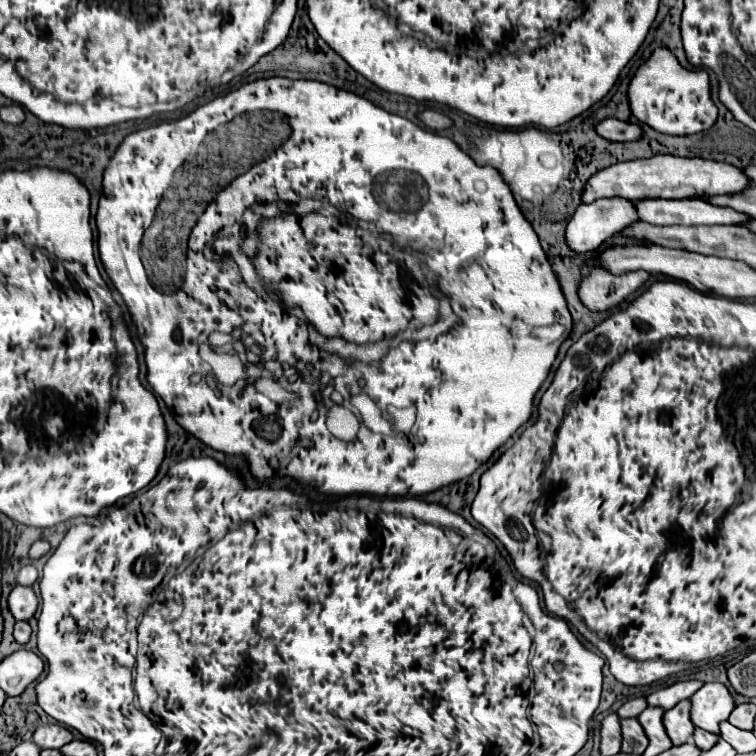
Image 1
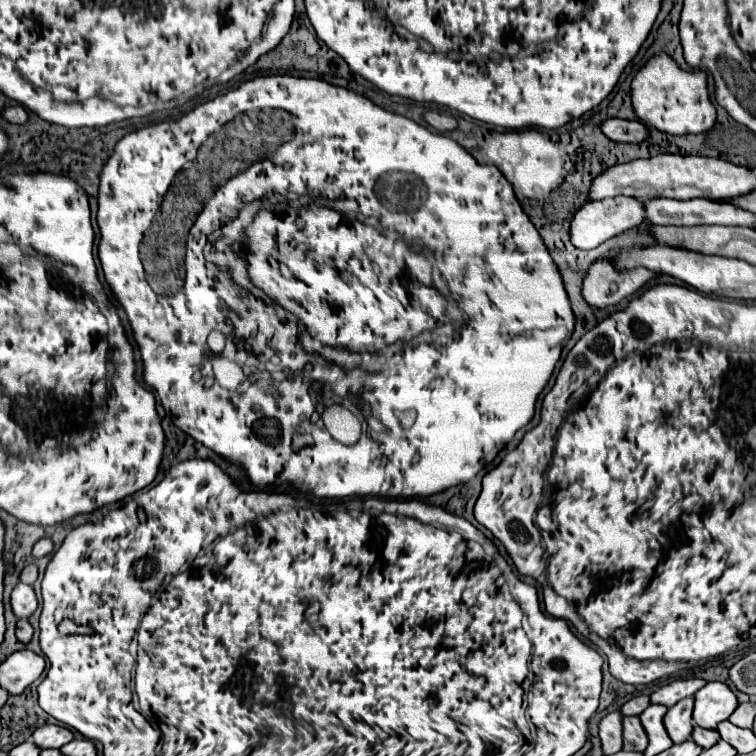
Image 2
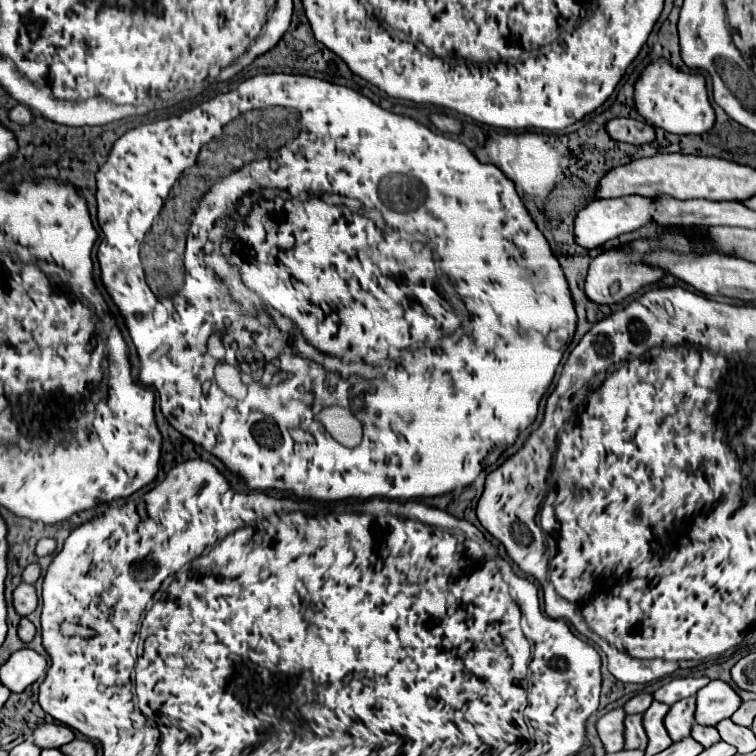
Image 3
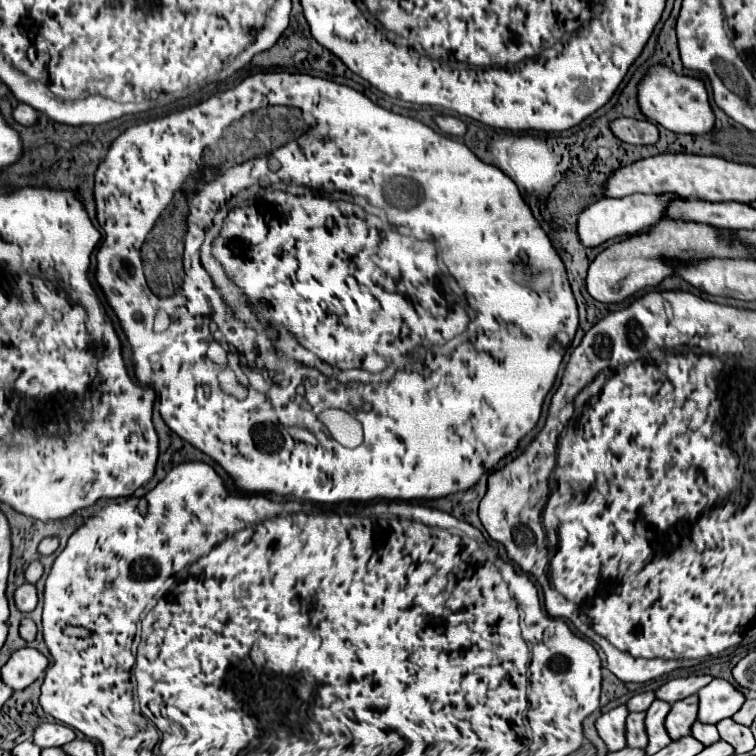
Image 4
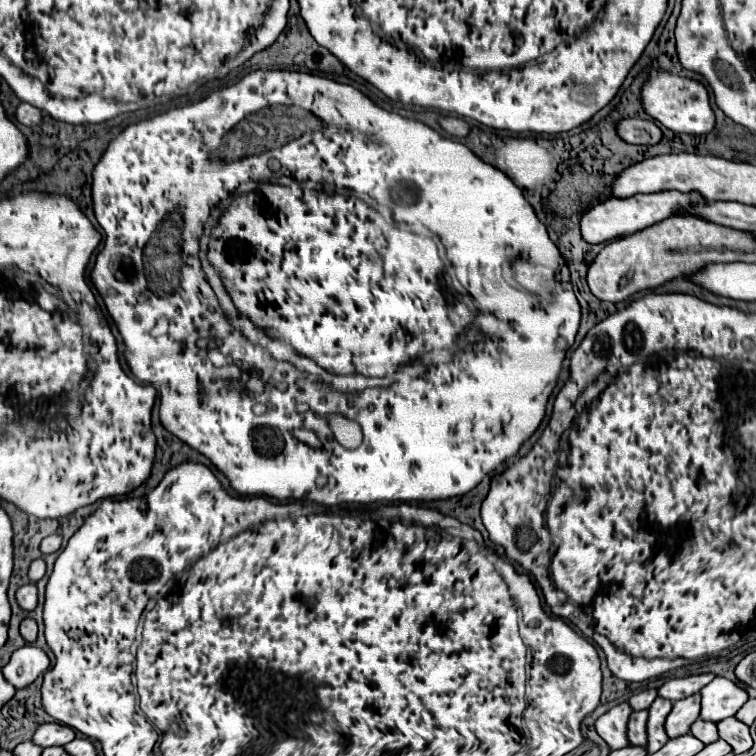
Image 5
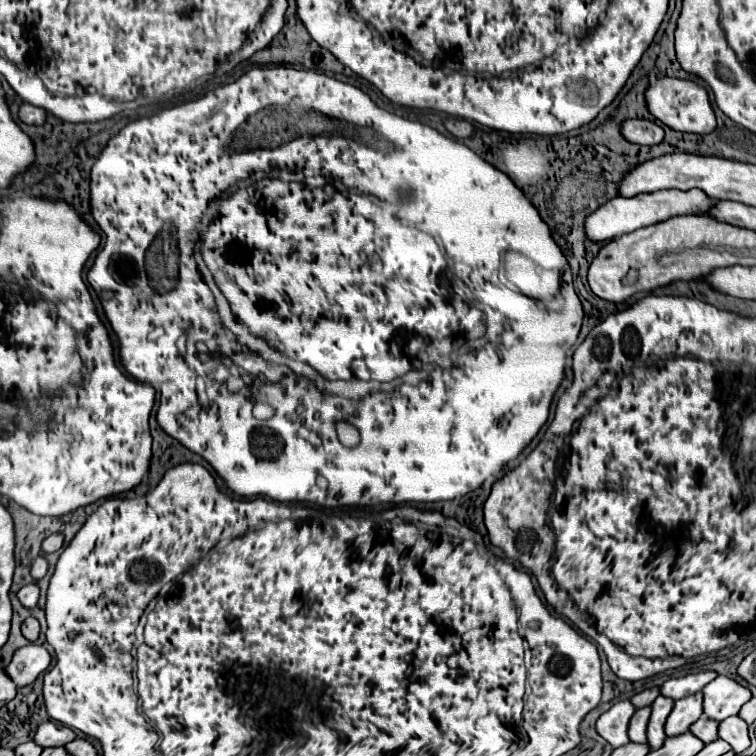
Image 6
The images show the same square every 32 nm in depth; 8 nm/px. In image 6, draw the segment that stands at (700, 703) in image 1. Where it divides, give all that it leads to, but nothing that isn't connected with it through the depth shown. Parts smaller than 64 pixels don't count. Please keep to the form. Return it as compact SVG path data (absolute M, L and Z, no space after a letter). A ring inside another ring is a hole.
M718 676L718 678L714 678L710 684L704 686L704 716L722 722L722 720L728 718L728 716L736 716L736 714L740 712L740 708L742 708L750 698L752 698L752 692L750 692L746 686L742 686L740 682L728 678L728 676Z

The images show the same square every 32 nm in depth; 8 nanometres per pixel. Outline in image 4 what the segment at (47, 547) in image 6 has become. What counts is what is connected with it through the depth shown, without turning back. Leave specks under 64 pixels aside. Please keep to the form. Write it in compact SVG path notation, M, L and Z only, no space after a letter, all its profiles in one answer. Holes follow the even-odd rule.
M48 536L48 538L44 538L44 540L40 542L38 552L40 552L40 554L44 554L44 556L48 556L48 554L56 552L56 550L58 550L58 546L60 546L60 538L56 538L56 536Z

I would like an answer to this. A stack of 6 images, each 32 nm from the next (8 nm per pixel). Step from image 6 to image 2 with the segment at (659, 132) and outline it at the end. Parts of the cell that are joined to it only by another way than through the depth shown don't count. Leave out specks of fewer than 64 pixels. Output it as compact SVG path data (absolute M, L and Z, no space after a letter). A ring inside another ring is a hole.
M610 118L602 126L602 132L614 140L614 142L630 142L630 144L640 144L650 138L648 126L644 126L638 120L622 120L622 118Z

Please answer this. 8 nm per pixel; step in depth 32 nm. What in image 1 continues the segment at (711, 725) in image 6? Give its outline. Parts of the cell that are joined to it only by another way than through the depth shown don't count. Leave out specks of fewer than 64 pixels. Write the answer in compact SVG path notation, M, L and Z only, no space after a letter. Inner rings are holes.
M696 728L694 730L694 744L700 748L700 750L710 750L716 742L720 740L720 736L712 734L712 732L706 732L702 728Z

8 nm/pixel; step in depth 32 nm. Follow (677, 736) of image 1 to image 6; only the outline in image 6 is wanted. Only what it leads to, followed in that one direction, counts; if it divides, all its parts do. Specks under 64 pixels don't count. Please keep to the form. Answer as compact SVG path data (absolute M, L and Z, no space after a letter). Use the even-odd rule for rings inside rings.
M696 692L692 696L686 696L684 700L674 702L674 710L670 712L666 720L666 736L678 736L684 734L704 712L704 694Z

